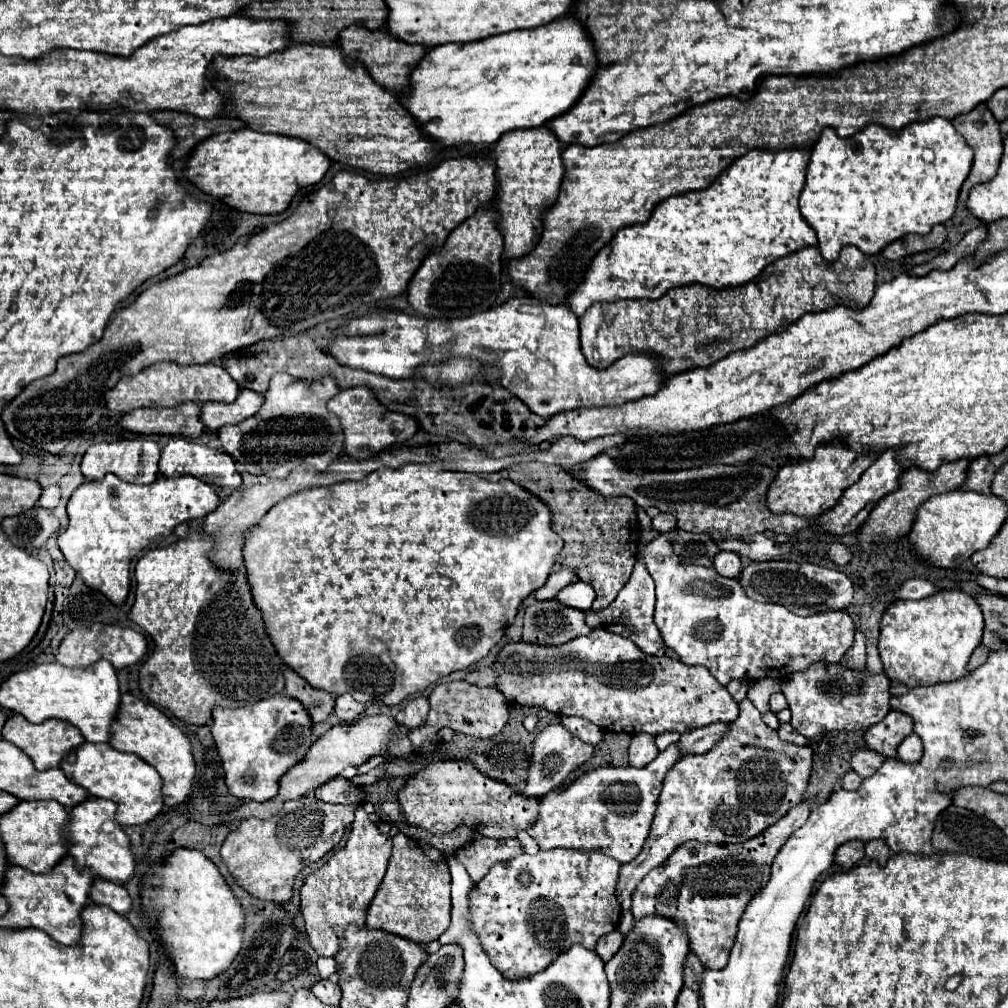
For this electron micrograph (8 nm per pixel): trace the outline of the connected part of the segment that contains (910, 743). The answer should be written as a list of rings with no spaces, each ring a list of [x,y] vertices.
[[[909,735],[907,739],[903,739],[903,743],[897,747],[897,757],[905,763],[913,763],[921,757],[921,739],[917,735]]]

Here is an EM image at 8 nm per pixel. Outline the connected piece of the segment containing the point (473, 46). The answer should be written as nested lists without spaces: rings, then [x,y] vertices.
[[[575,15],[551,21],[537,29],[517,29],[471,43],[445,43],[429,49],[429,57],[413,71],[413,97],[399,101],[425,125],[429,137],[437,137],[443,145],[491,145],[503,133],[515,129],[533,129],[547,125],[553,117],[567,113],[585,93],[597,71],[597,53],[593,39],[585,31],[585,23]]]

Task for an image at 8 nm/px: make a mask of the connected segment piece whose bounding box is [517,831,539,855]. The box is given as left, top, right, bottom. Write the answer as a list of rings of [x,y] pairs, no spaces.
[[[525,831],[525,833],[519,833],[517,835],[517,839],[521,841],[521,845],[523,845],[523,849],[525,849],[525,853],[529,853],[529,855],[535,855],[537,851],[539,851],[539,845],[537,845],[537,841]]]

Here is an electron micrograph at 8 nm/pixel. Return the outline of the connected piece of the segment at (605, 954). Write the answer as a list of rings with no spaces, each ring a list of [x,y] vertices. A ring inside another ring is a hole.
[[[613,931],[613,933],[607,933],[605,937],[601,937],[601,941],[597,943],[597,947],[595,947],[595,951],[597,951],[597,955],[603,959],[603,961],[609,961],[617,951],[619,951],[619,947],[623,945],[623,935],[621,935],[621,931]]]

